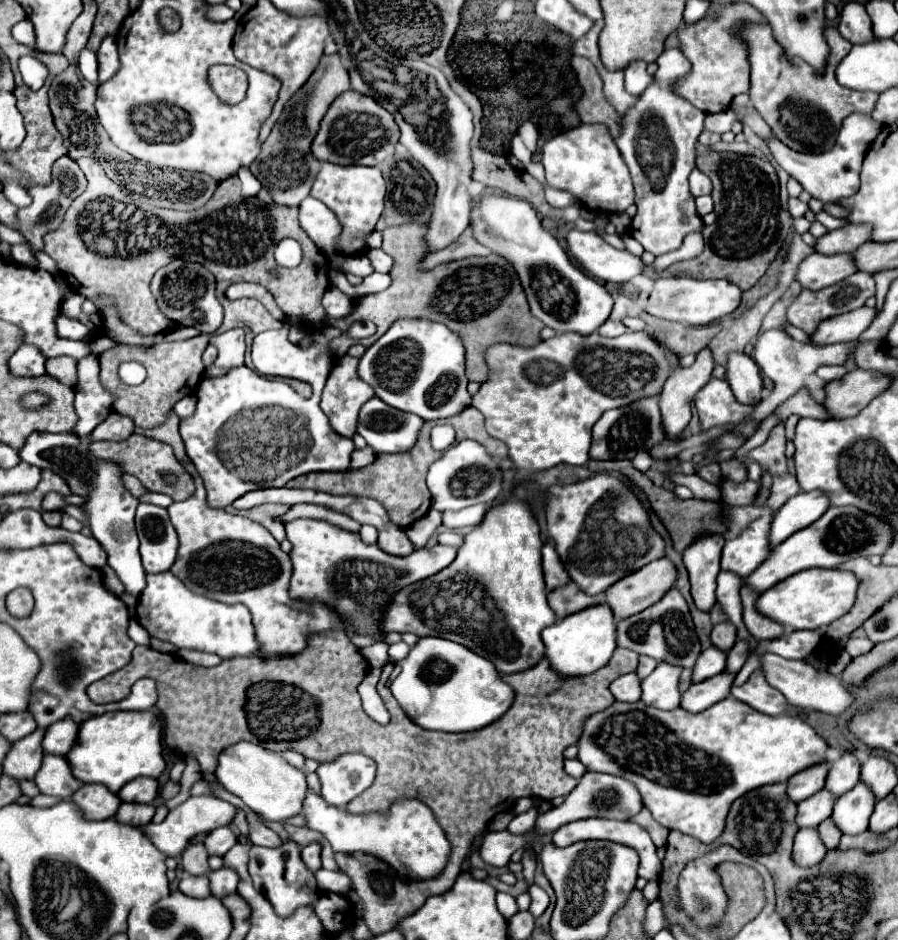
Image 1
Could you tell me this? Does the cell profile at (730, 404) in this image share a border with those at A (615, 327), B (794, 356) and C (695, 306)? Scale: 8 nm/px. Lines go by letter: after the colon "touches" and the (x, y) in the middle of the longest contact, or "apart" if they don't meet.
A: apart
B: touches (752, 414)
C: apart

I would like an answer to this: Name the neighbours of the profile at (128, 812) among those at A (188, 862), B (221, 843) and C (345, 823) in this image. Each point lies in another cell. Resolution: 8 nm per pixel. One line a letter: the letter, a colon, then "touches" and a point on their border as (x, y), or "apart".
A: apart
B: apart
C: apart

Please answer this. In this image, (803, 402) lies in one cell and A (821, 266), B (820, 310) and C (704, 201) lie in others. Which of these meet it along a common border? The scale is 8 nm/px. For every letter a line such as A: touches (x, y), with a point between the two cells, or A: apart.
A: apart
B: apart
C: apart

